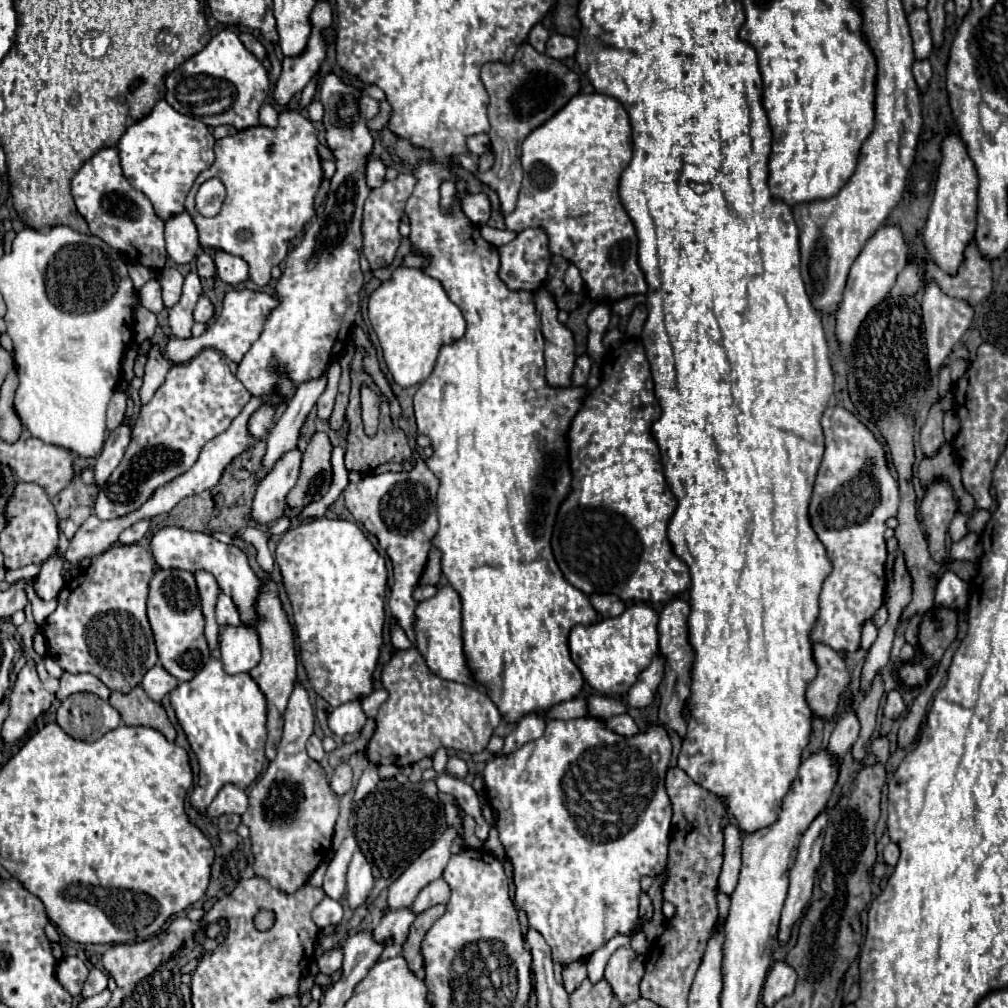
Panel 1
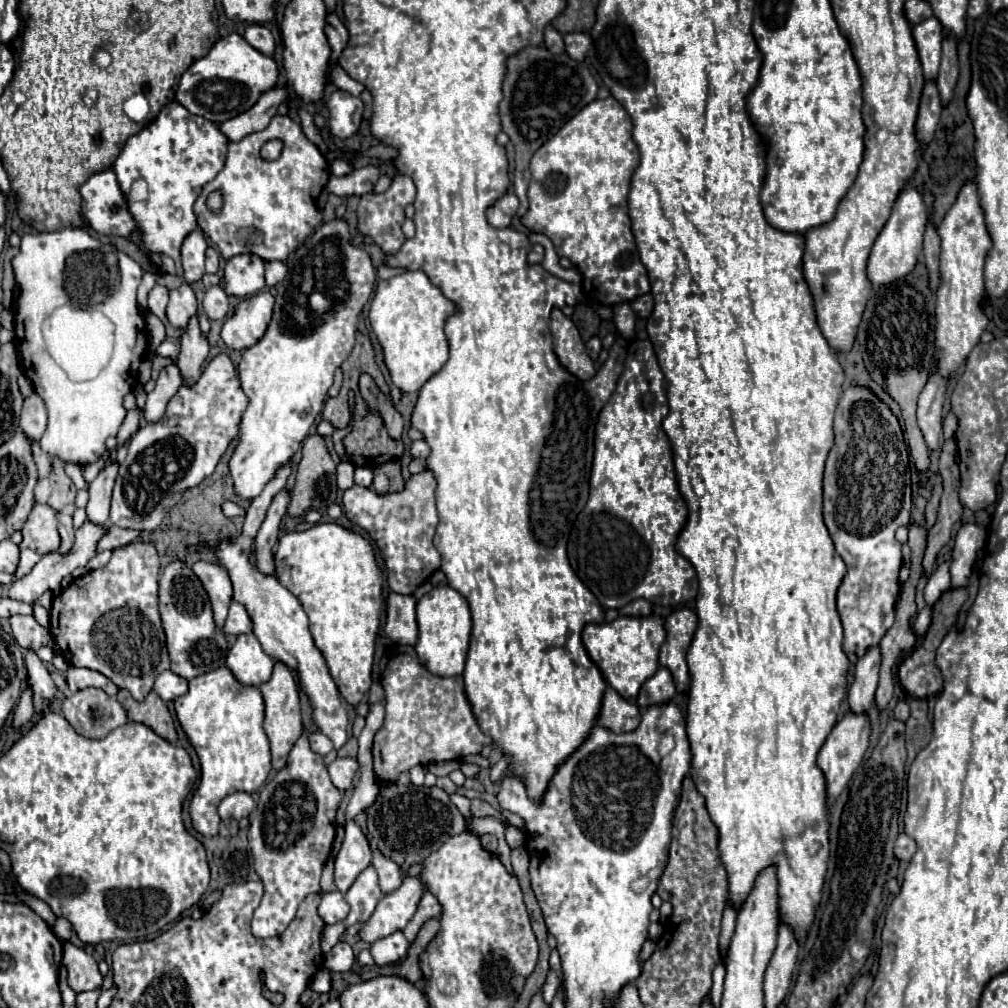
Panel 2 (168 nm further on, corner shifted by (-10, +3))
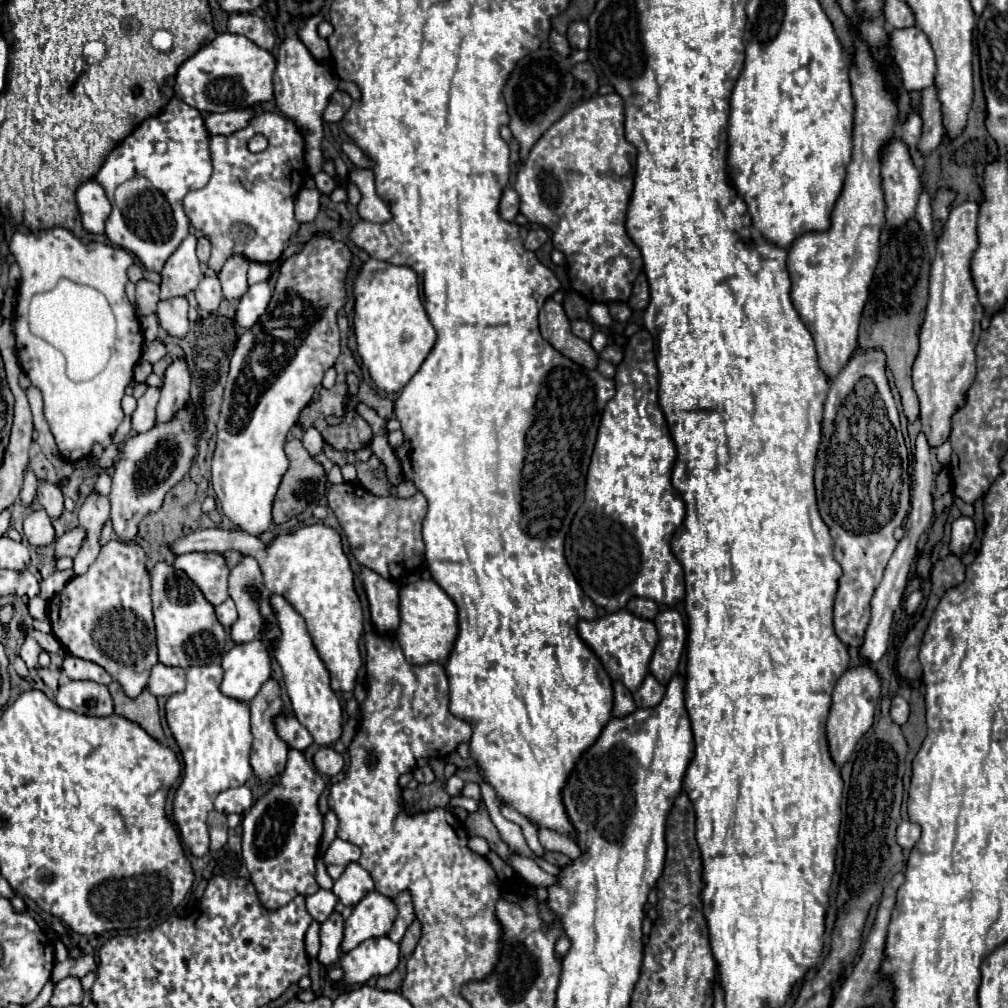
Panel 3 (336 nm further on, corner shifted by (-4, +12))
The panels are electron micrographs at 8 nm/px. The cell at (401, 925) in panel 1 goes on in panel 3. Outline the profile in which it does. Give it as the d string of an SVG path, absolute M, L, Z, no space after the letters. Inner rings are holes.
M389 936L371 938L341 958L345 984L365 984L371 976L391 974L399 964L399 944Z

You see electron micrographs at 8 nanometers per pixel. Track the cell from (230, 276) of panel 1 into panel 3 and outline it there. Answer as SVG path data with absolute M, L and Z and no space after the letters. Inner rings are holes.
M231 256L225 266L221 268L219 272L219 280L221 280L221 286L223 286L223 294L225 298L241 298L249 284L247 284L247 270L249 270L249 260L245 256Z

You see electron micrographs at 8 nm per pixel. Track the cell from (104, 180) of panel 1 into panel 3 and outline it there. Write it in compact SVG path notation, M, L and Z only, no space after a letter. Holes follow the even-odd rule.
M95 178L83 182L77 188L77 206L83 226L93 234L103 234L105 220L111 214L111 204L103 192L103 186Z

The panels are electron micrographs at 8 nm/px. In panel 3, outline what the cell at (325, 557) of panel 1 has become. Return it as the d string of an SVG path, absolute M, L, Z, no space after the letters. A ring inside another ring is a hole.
M319 522L303 526L291 534L279 534L271 542L263 542L261 538L251 536L243 530L209 528L209 530L197 530L173 542L171 550L175 554L187 554L187 552L223 554L229 550L239 550L241 554L255 556L263 572L265 588L269 592L283 594L295 606L295 610L301 612L301 616L305 618L313 644L329 670L331 688L341 692L351 692L355 688L357 672L361 668L359 640L363 634L363 608L355 592L355 582L353 582L355 574L351 570L349 558L343 552L341 536L335 528Z

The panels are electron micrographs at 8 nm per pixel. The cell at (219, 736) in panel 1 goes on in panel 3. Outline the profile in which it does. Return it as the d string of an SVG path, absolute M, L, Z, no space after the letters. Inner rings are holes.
M219 664L191 666L187 670L187 688L169 696L167 724L181 748L185 762L183 782L175 794L173 816L181 838L187 842L195 856L203 856L209 850L207 814L213 810L213 800L219 792L235 786L243 786L253 778L249 764L251 752L251 730L249 730L249 704L229 698L219 690L223 668Z

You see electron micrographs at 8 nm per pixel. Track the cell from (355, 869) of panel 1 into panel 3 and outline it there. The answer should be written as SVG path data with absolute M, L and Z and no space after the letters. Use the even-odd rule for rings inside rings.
M351 862L345 872L335 880L333 894L345 904L355 906L365 894L373 890L373 880L367 870L363 870L357 862Z

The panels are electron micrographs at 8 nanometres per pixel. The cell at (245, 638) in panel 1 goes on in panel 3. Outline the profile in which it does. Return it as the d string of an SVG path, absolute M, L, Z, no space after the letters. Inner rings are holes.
M261 638L247 644L235 644L223 656L223 682L221 692L241 702L251 702L259 688L271 676L271 656Z

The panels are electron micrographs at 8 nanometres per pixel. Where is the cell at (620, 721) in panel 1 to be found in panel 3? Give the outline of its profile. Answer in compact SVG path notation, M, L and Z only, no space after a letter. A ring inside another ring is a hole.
M613 682L613 710L611 716L619 718L619 716L627 716L631 712L635 712L635 702L631 692L621 684L621 682Z

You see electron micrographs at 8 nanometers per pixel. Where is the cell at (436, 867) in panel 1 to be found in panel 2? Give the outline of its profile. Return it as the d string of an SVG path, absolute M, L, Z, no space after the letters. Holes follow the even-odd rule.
M407 875L403 885L395 893L385 895L377 903L373 915L367 919L367 923L359 931L359 937L367 943L373 943L395 931L403 931L409 919L413 917L423 891L425 887L421 885L419 877Z

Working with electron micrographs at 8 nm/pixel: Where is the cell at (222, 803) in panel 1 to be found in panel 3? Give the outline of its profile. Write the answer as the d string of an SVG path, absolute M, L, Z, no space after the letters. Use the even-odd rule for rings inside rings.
M249 786L229 788L215 798L215 810L223 812L223 814L231 814L231 812L243 814L251 808L251 804L253 804L253 794L251 794Z

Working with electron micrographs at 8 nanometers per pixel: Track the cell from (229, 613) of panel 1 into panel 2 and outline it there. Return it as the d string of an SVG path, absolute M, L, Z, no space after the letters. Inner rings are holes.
M237 601L231 603L229 615L227 615L225 625L223 625L223 631L231 633L231 635L251 633L251 619L249 619L249 615L247 615L247 611L241 603L237 603Z

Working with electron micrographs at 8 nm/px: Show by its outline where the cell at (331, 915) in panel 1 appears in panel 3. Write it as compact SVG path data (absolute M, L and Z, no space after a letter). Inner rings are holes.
M317 890L315 894L307 896L307 910L317 922L325 922L327 916L335 910L335 894L331 890Z

